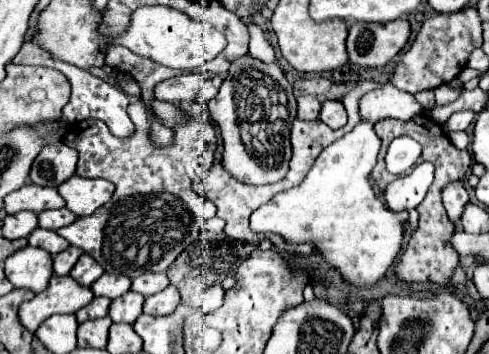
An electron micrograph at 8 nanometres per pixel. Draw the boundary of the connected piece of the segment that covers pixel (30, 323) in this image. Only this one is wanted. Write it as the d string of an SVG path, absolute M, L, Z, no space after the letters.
M52 275L48 287L34 295L34 299L24 301L18 309L18 319L28 331L36 331L38 325L54 313L76 313L94 299L90 287L78 285L70 275Z

